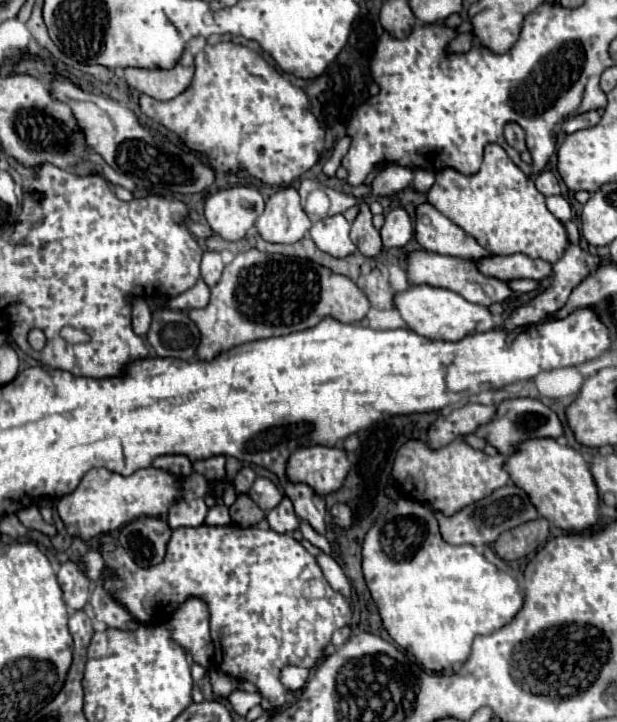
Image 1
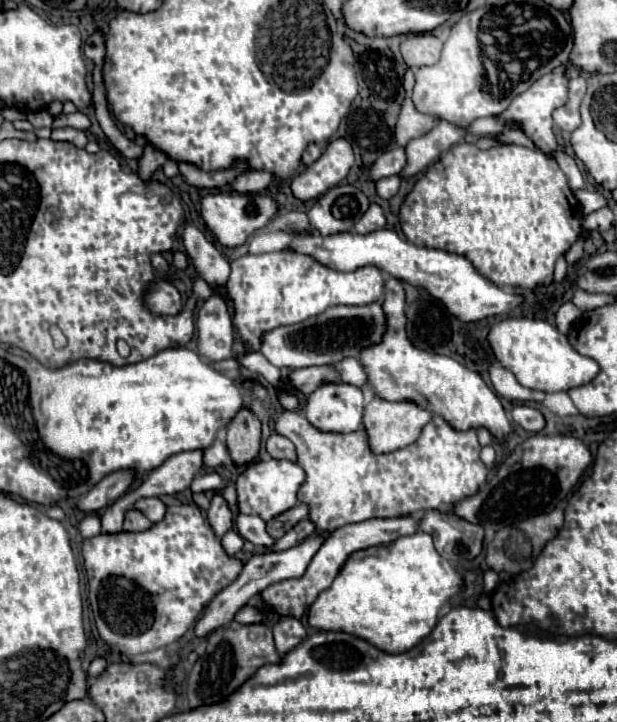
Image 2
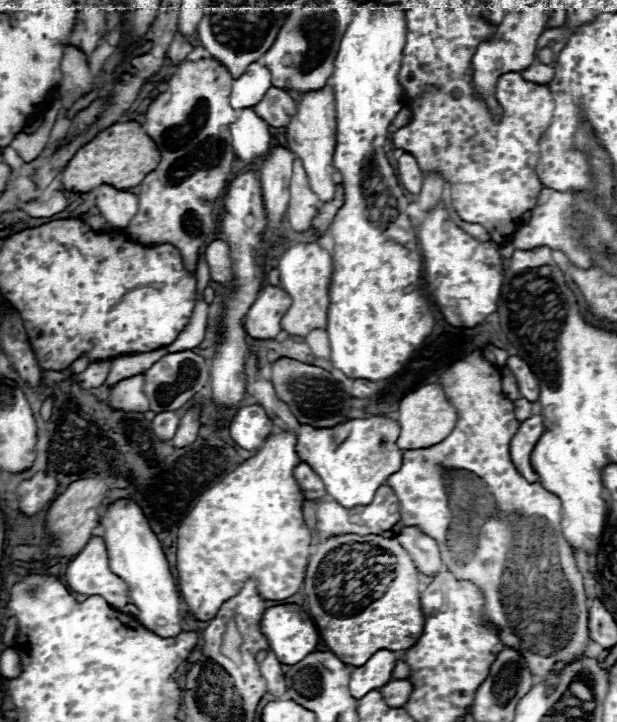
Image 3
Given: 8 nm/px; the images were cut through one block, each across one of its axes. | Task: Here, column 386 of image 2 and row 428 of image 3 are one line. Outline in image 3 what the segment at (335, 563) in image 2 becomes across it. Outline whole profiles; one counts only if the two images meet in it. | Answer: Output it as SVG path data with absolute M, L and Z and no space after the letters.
M530 416L524 422L520 422L518 432L512 436L510 440L510 456L514 466L518 468L518 472L528 480L528 482L538 482L538 474L534 472L532 464L530 464L530 454L532 448L536 446L538 438L544 432L544 424L542 424L542 416Z

